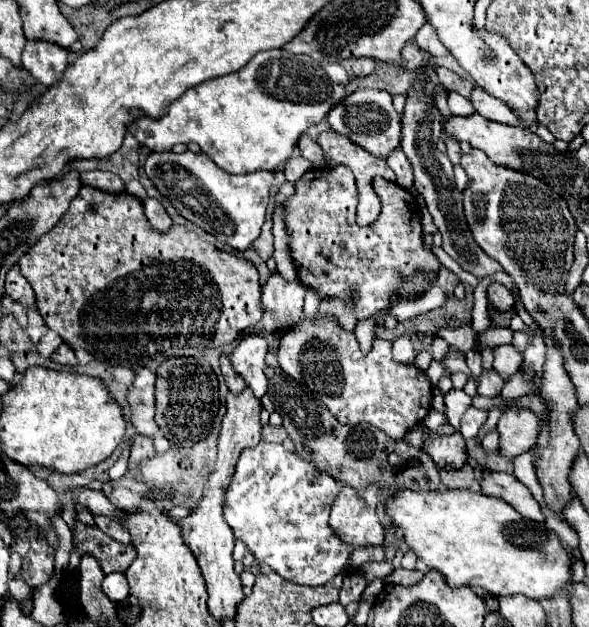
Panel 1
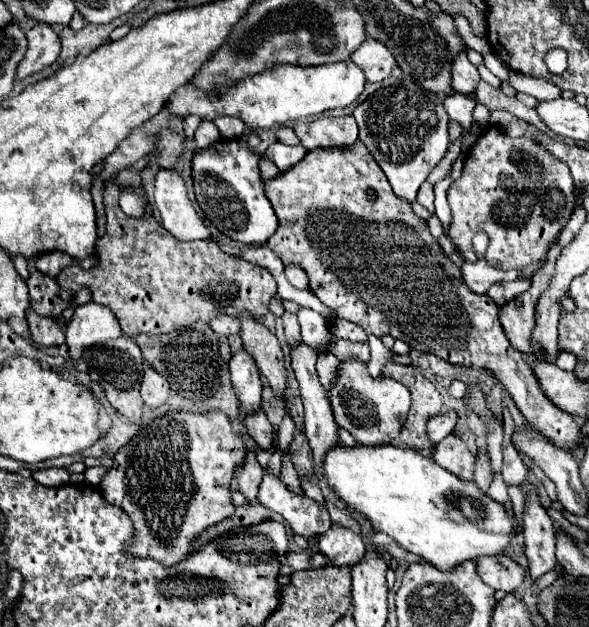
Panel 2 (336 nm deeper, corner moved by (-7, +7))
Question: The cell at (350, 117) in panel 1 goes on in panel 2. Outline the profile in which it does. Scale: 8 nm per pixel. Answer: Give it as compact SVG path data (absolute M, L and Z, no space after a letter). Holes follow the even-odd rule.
M404 80L394 86L382 88L366 98L354 110L354 118L360 128L360 140L368 146L370 154L376 158L384 170L388 182L398 198L414 202L420 184L444 158L448 140L448 114L444 110L442 98L426 88L420 88L414 80Z

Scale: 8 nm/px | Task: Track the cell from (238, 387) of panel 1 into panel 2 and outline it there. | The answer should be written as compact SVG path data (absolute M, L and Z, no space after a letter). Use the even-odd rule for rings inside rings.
M260 410L246 418L248 434L254 438L258 450L270 450L272 448L272 424L268 422L266 414Z

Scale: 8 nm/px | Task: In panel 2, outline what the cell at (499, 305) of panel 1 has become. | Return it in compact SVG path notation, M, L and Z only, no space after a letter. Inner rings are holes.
M554 246L548 252L548 262L544 264L544 268L540 268L540 274L532 276L534 278L532 288L524 294L518 294L516 298L512 298L500 308L500 322L506 332L506 338L522 354L538 354L538 356L544 354L544 348L532 340L532 330L536 326L534 308L536 308L536 300L550 284L558 254L560 254L560 248Z

